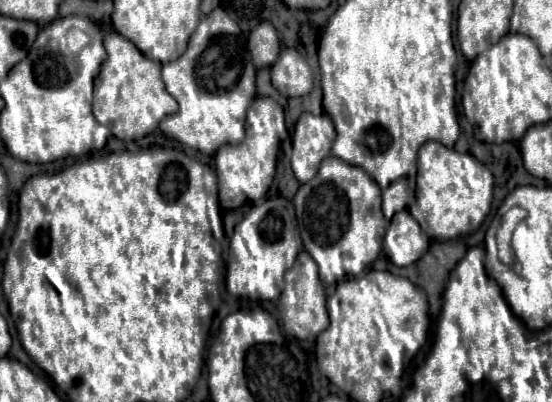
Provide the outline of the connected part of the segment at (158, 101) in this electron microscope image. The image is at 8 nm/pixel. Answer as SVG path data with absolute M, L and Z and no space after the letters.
M116 31L104 37L104 47L108 57L94 81L94 117L124 141L134 141L154 133L162 117L178 111L178 103L174 101L174 97L170 97L170 93L166 93L160 75L162 65L146 59L132 41Z

